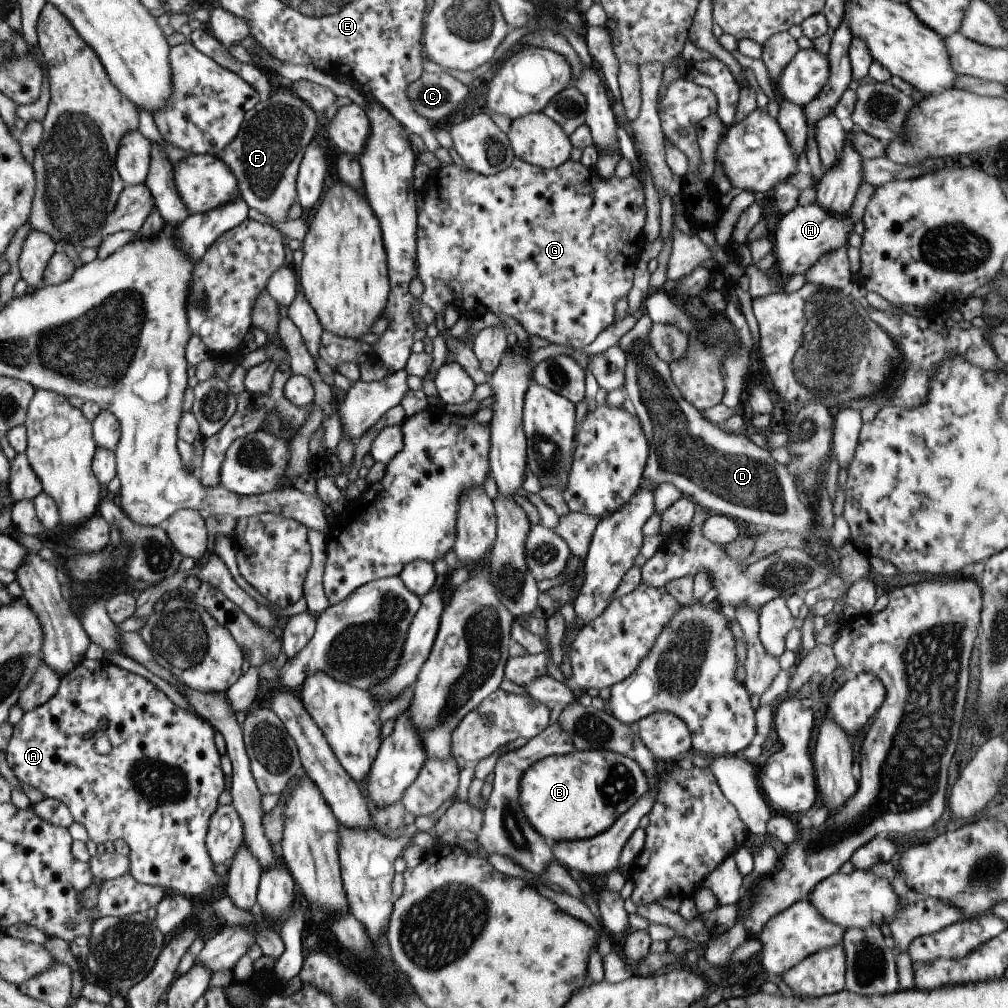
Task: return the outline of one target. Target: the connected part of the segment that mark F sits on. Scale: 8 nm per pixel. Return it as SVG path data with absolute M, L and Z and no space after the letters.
M277 92L245 112L240 129L217 158L228 166L238 186L238 196L271 224L288 220L288 210L297 201L296 174L305 147L314 140L314 110L297 95Z

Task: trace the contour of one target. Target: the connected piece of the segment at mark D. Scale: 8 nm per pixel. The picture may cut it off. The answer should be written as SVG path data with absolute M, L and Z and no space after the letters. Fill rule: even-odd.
M647 313L641 315L640 318L636 319L633 328L631 328L629 332L626 332L619 339L617 344L617 346L625 353L626 360L624 370L625 380L622 390L623 392L627 392L627 401L632 406L632 410L638 419L641 432L643 433L648 446L647 458L642 472L642 482L655 486L661 484L661 482L673 484L673 486L679 490L681 497L687 497L691 499L694 504L699 504L699 506L701 506L708 514L721 514L722 516L727 516L744 527L748 524L749 526L763 526L763 528L777 530L777 532L781 533L795 532L796 534L803 535L805 537L812 533L816 527L815 518L813 517L813 513L810 511L810 509L801 504L801 500L799 500L799 492L797 492L797 488L795 488L795 478L793 478L793 474L789 471L787 465L777 464L777 462L771 458L770 452L766 449L757 448L757 446L755 446L755 444L753 444L753 442L747 438L746 433L730 434L729 432L724 432L721 426L710 424L702 417L700 411L698 411L694 406L691 406L691 404L689 404L679 394L679 391L677 388L675 388L675 385L671 380L668 364L661 362L661 360L659 360L657 355L653 352L653 349L650 347L648 341L648 332L651 325L652 322L649 315Z

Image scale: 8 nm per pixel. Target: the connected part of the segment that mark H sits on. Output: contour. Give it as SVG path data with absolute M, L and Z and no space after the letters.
M815 202L806 206L794 207L791 212L783 214L775 229L770 233L772 251L779 272L790 277L793 274L803 274L817 260L820 260L823 254L846 246L847 236L853 231L853 224L849 228L849 223L848 215L837 216L833 212L829 214L823 208L819 208Z

